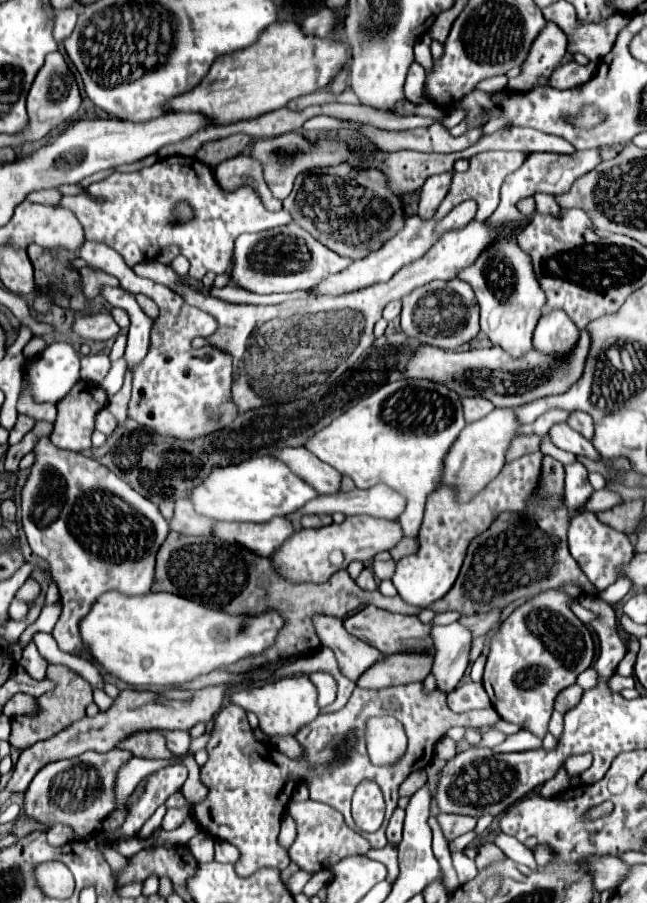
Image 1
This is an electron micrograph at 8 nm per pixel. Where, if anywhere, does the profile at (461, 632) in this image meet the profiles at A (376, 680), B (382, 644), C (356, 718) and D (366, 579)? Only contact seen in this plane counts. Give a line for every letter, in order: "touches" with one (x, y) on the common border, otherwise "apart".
A: touches (432, 664)
B: touches (432, 640)
C: touches (442, 690)
D: apart

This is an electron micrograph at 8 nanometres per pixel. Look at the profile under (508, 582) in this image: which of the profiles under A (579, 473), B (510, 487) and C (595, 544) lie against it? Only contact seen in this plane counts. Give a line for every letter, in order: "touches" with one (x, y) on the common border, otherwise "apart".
A: touches (568, 511)
B: touches (469, 545)
C: touches (575, 559)

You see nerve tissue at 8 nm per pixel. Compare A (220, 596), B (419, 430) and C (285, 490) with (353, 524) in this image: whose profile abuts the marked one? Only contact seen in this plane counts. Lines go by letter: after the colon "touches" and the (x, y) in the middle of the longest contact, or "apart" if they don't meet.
A: touches (301, 582)
B: touches (401, 529)
C: apart

